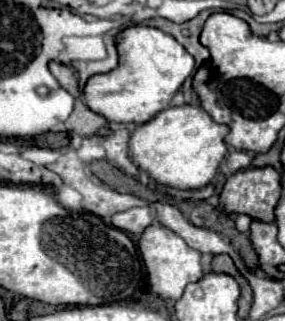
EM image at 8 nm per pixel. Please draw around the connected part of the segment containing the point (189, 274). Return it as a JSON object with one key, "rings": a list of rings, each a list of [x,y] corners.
{"rings":[[[150,225],[142,233],[138,247],[140,247],[142,259],[144,259],[146,271],[148,271],[150,291],[156,293],[160,299],[178,301],[188,283],[196,283],[204,277],[204,267],[200,263],[200,253],[196,253],[192,247],[188,247],[184,243],[182,237],[178,237],[174,231],[162,227],[162,225]]]}

